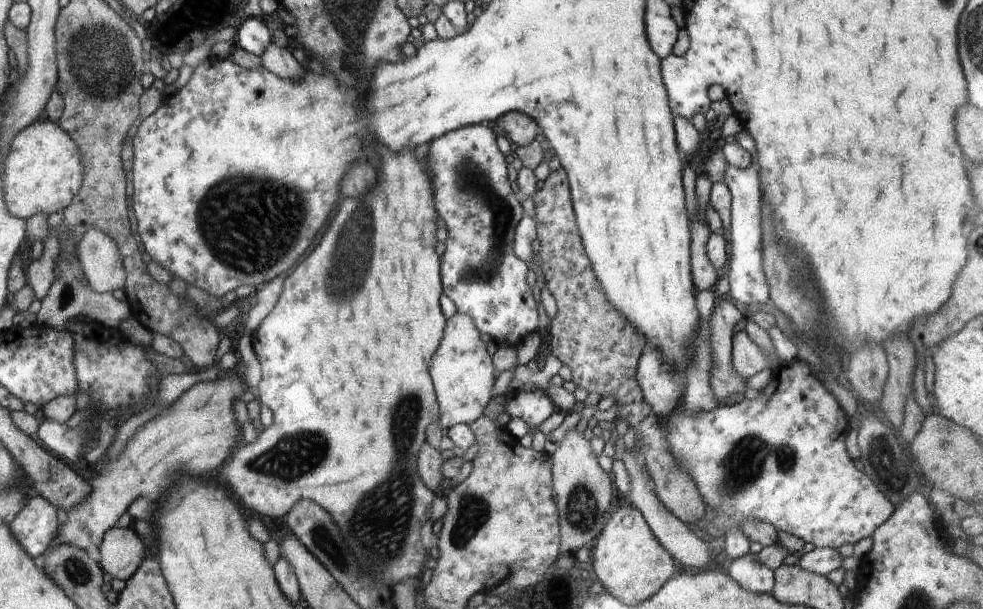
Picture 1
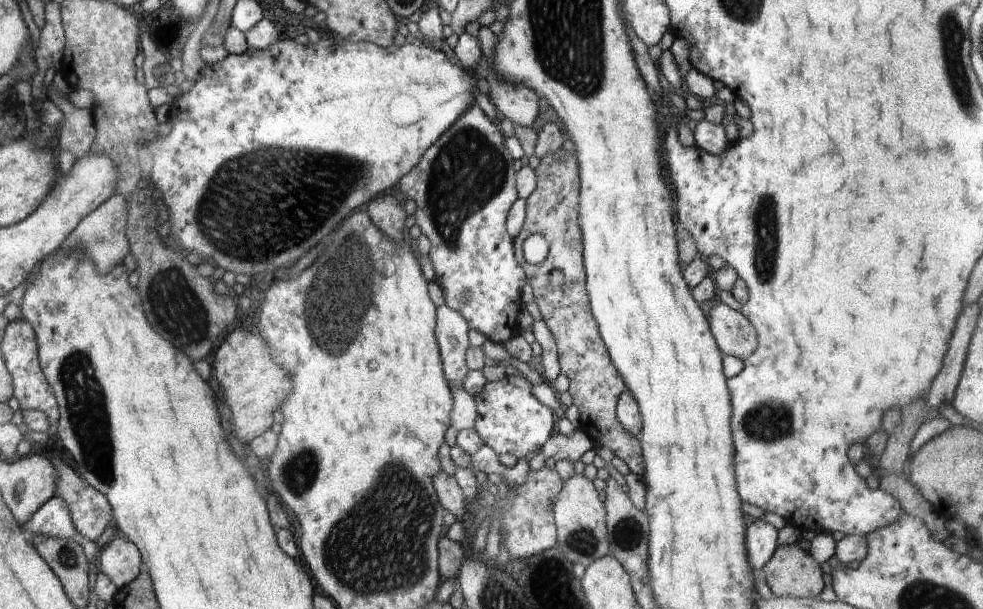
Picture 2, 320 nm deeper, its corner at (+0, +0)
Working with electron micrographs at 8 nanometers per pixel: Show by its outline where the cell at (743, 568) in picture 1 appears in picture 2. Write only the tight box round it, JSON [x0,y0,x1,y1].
[746,519,778,575]

